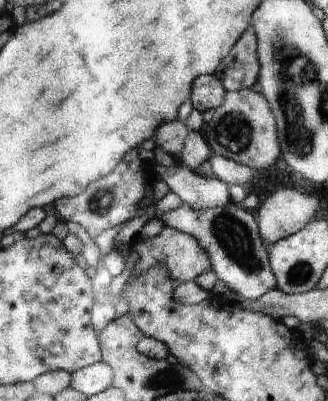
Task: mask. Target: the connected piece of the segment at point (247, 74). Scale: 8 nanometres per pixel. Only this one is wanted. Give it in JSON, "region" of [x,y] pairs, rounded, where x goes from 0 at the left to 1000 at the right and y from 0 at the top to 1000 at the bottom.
{"region":[[[771,65],[753,70],[652,177],[689,227],[765,219],[784,202],[784,90]]]}

